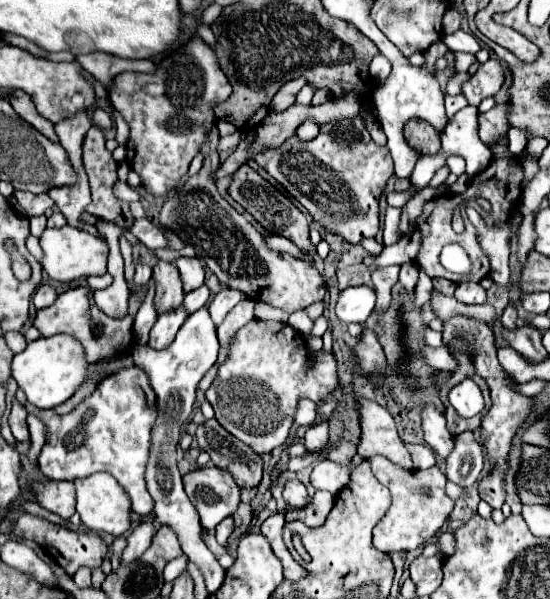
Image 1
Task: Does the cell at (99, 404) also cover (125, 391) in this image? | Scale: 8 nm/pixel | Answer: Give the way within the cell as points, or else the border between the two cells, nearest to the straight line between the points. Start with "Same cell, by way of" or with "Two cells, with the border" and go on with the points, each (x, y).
Same cell, by way of (112, 409)

